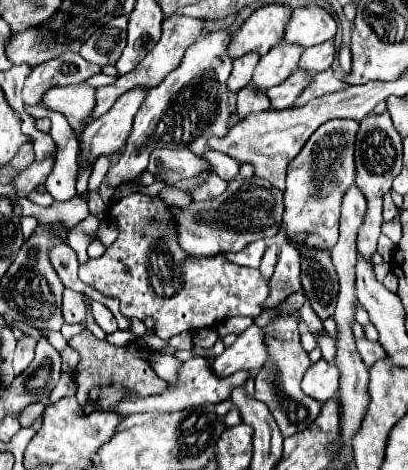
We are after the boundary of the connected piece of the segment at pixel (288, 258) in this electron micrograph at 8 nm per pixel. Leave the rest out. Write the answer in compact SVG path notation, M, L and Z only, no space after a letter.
M284 240L274 276L270 280L270 294L262 308L278 306L284 296L288 296L288 290L300 290L300 256L298 250Z

